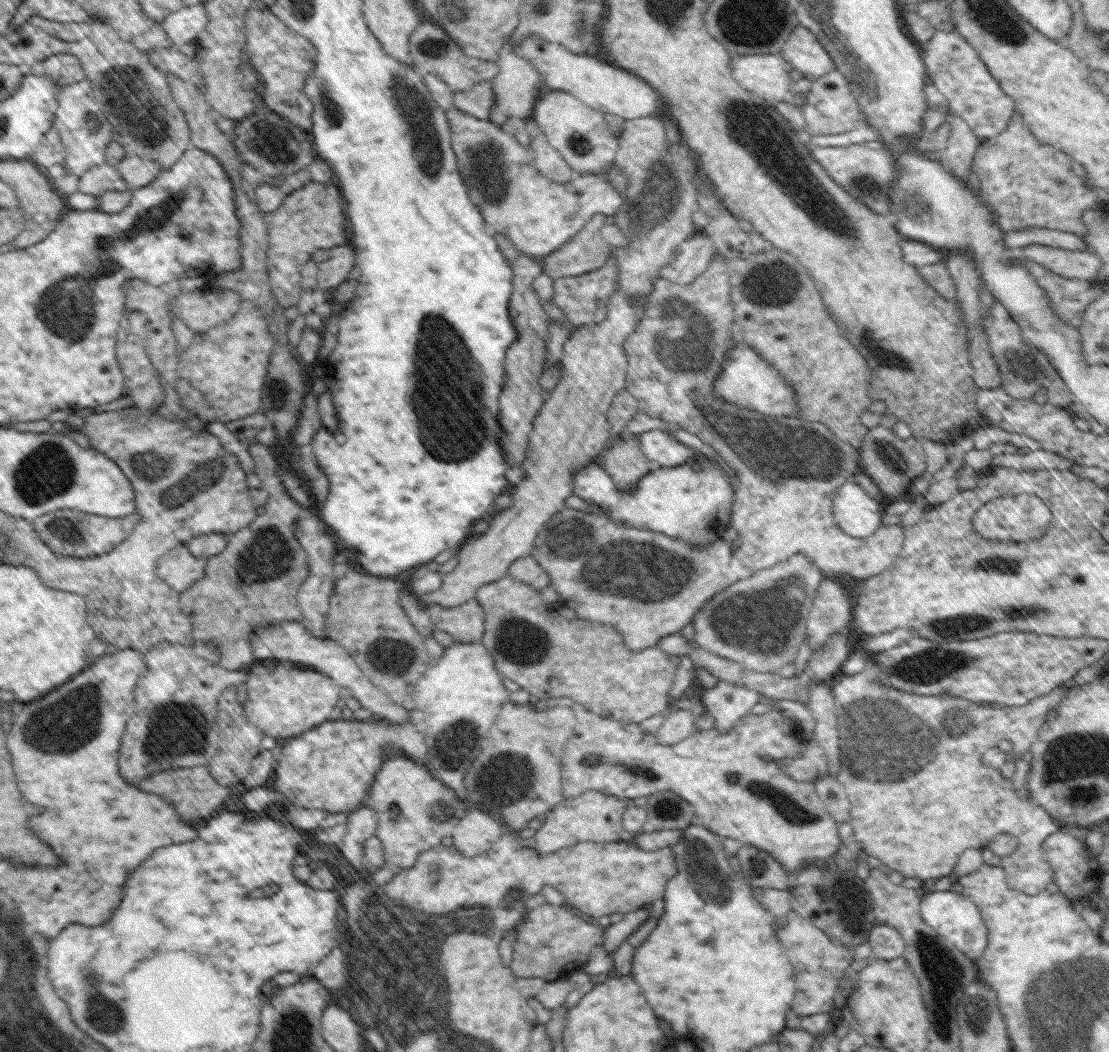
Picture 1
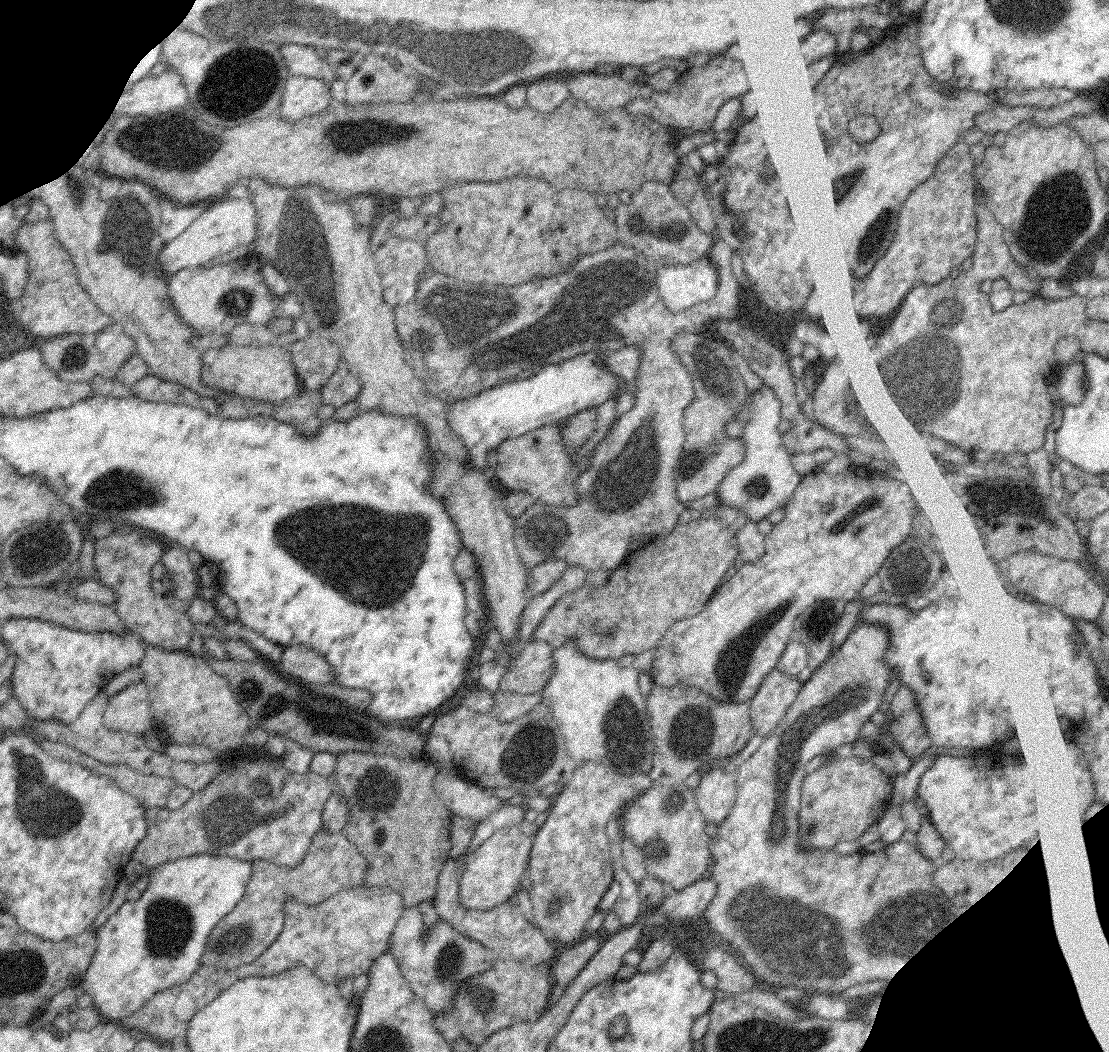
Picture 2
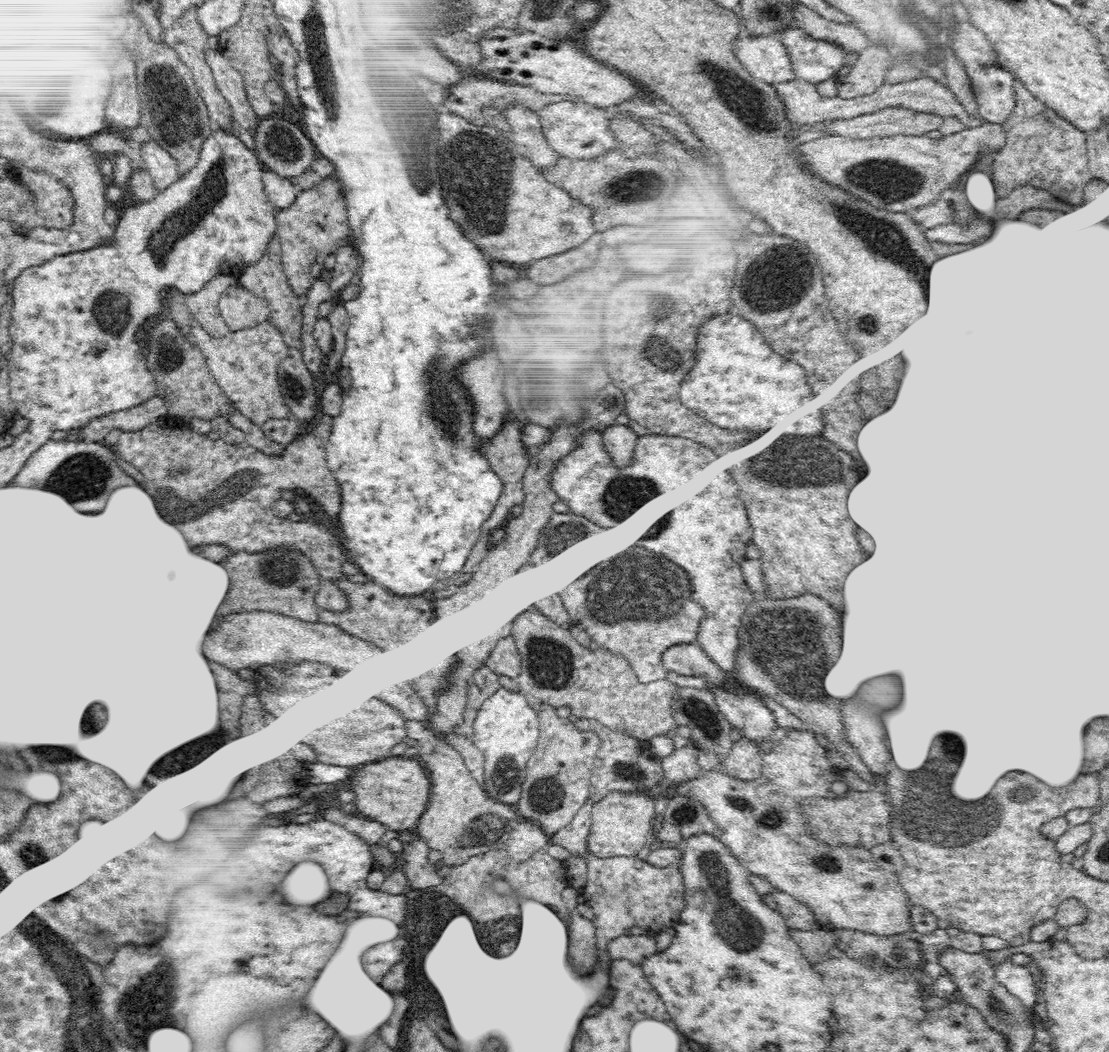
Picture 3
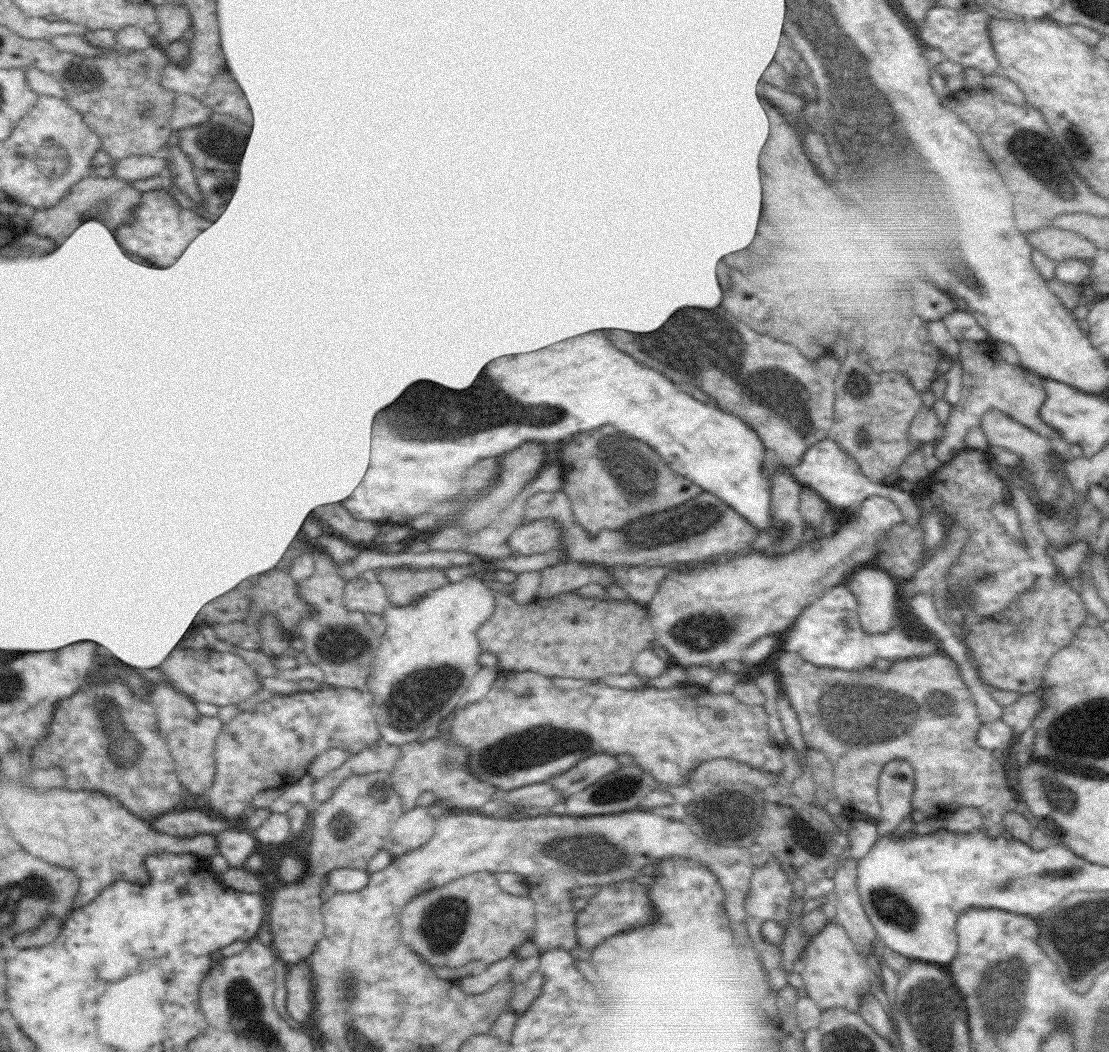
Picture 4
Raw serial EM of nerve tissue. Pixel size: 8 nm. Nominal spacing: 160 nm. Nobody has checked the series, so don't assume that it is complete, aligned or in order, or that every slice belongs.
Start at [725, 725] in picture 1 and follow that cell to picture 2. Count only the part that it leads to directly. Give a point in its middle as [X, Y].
[764, 480]

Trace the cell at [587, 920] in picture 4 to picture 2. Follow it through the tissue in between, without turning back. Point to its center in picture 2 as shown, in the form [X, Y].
[908, 728]

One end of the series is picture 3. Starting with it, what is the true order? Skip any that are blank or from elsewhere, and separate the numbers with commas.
3, 1, 2, 4

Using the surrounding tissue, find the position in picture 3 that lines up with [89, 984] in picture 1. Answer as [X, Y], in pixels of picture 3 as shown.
[121, 1005]

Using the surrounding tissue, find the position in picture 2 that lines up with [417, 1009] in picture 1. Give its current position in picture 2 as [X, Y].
[841, 929]

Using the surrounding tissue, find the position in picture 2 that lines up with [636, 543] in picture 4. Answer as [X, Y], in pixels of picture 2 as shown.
[613, 490]

